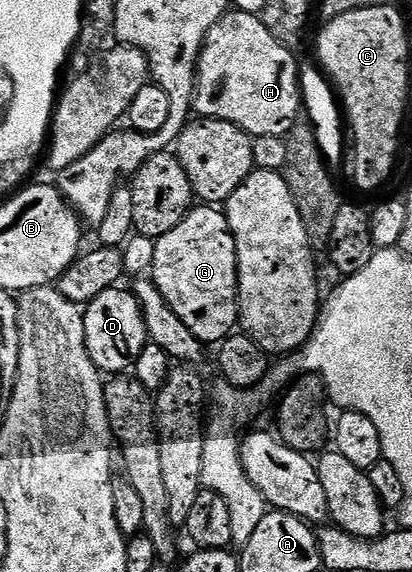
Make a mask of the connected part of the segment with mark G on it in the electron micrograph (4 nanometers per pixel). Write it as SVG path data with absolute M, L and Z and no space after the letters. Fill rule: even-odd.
M212 205L197 206L174 229L157 239L150 278L170 305L170 309L178 313L182 325L186 325L186 329L190 329L190 333L194 333L194 337L198 337L201 343L219 345L237 330L236 242L228 228L228 216L223 210Z

